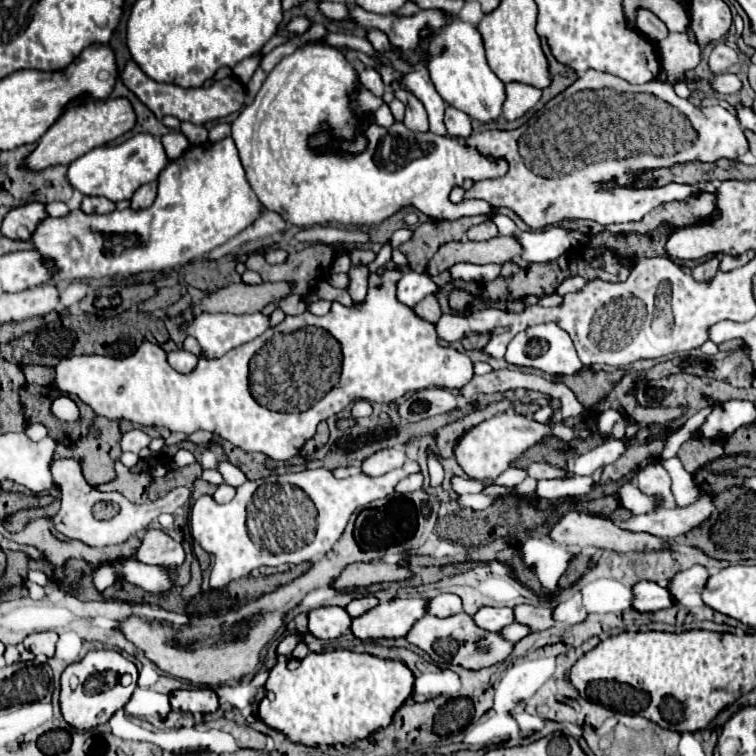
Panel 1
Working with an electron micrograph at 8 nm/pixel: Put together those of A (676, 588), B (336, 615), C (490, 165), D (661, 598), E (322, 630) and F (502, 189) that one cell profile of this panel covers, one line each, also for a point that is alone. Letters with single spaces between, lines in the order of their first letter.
A
B E
C
D
F

